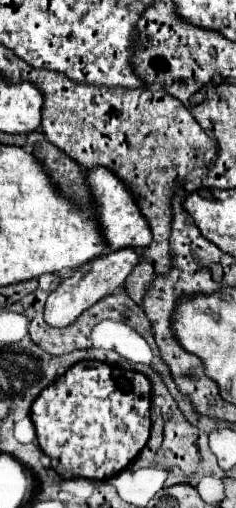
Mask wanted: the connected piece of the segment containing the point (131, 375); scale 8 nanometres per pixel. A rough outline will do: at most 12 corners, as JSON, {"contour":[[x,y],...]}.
{"contour":[[84,360],[30,418],[60,478],[106,480],[148,442],[150,382]]}

